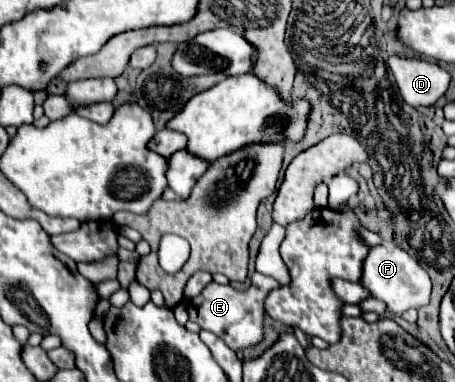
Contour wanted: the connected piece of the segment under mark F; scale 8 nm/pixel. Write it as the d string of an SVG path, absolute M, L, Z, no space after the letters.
M380 243L368 249L366 261L362 263L362 281L360 285L364 289L368 289L368 293L374 299L380 299L386 303L386 311L396 315L402 315L406 309L418 309L422 305L428 305L430 301L430 291L432 291L432 283L430 277L426 273L426 269L422 269L422 265L416 261L416 257L408 255L402 247L398 245L388 245L388 243Z

